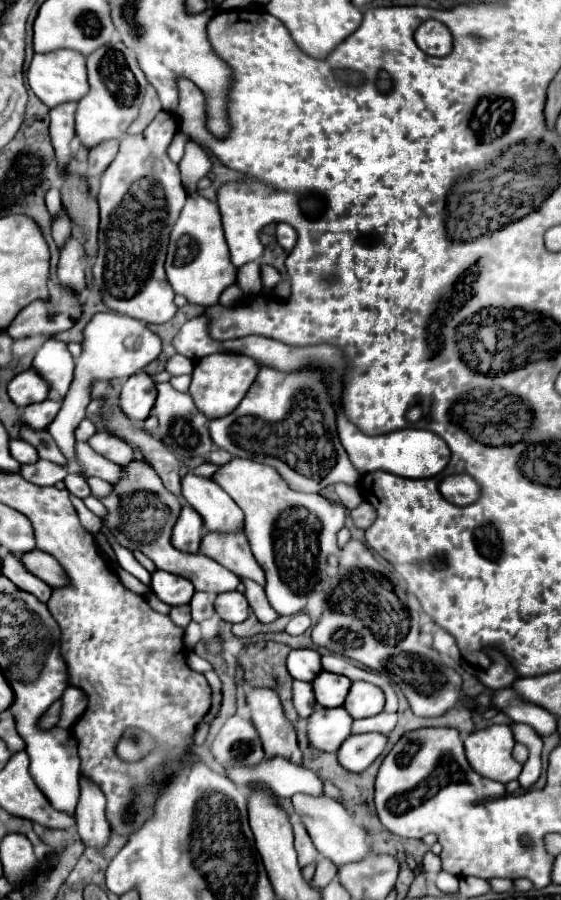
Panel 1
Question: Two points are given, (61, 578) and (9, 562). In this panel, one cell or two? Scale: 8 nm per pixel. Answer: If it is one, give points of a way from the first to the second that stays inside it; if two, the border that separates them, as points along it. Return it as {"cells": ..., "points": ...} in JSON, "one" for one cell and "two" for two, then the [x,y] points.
{"cells":"two","points":[[20,556],[23,565],[33,575],[40,577],[47,585],[53,588]]}

